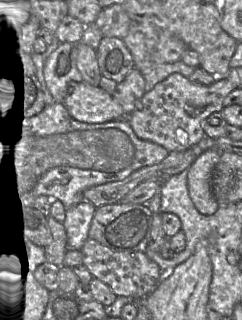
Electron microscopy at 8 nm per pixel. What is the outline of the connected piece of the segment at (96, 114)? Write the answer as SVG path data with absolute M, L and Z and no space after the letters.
M83 81L69 82L61 103L69 115L79 122L96 124L125 119L122 106L112 95Z

